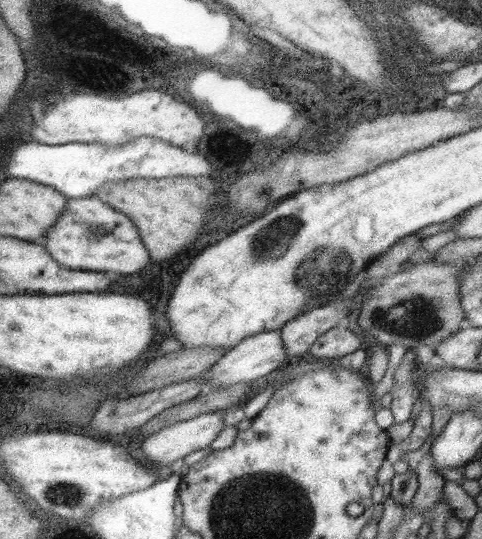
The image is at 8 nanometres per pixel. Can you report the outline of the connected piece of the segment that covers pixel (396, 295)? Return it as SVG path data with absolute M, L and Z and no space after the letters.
M424 262L412 265L399 273L391 273L379 279L379 285L369 291L361 302L357 325L364 335L366 347L386 346L399 343L404 348L413 345L435 346L457 333L464 326L465 314L461 308L459 273L466 263L443 263L435 265Z

